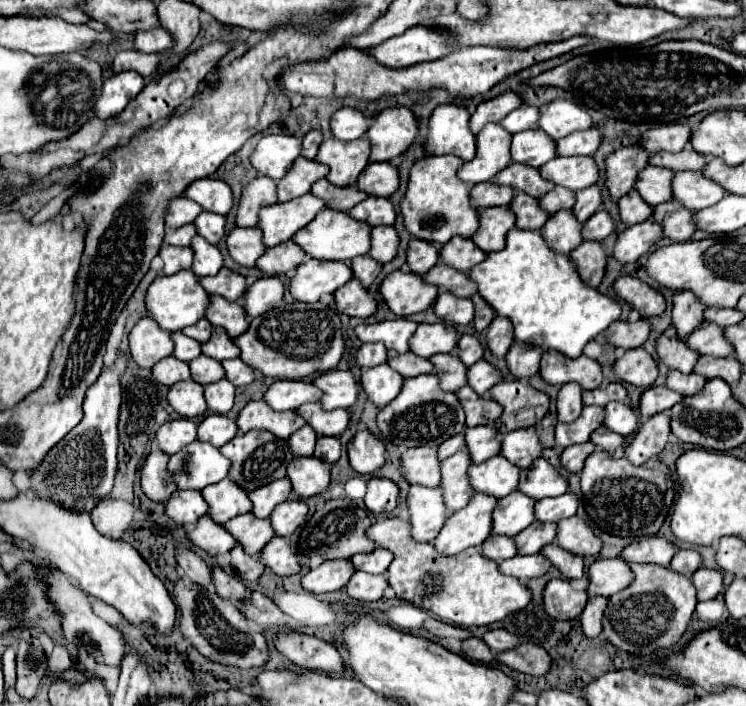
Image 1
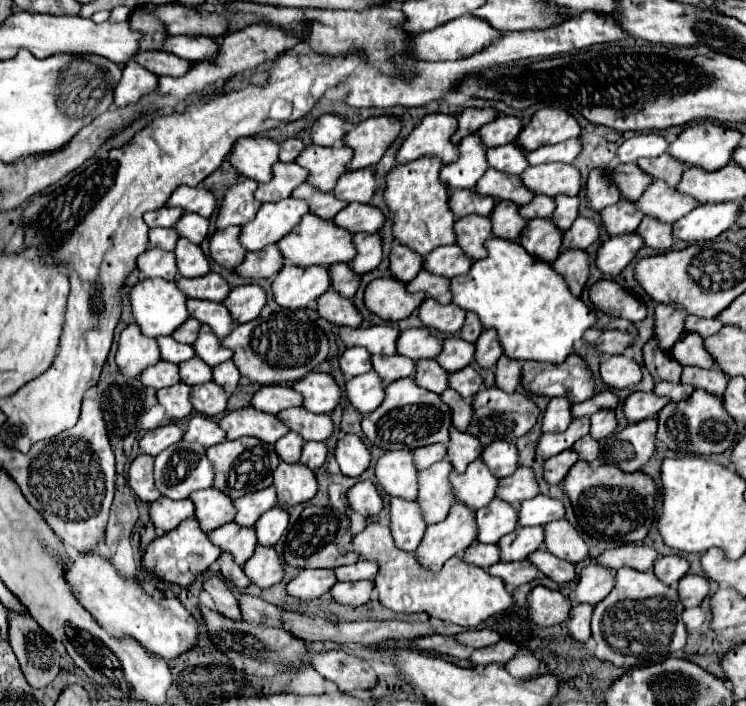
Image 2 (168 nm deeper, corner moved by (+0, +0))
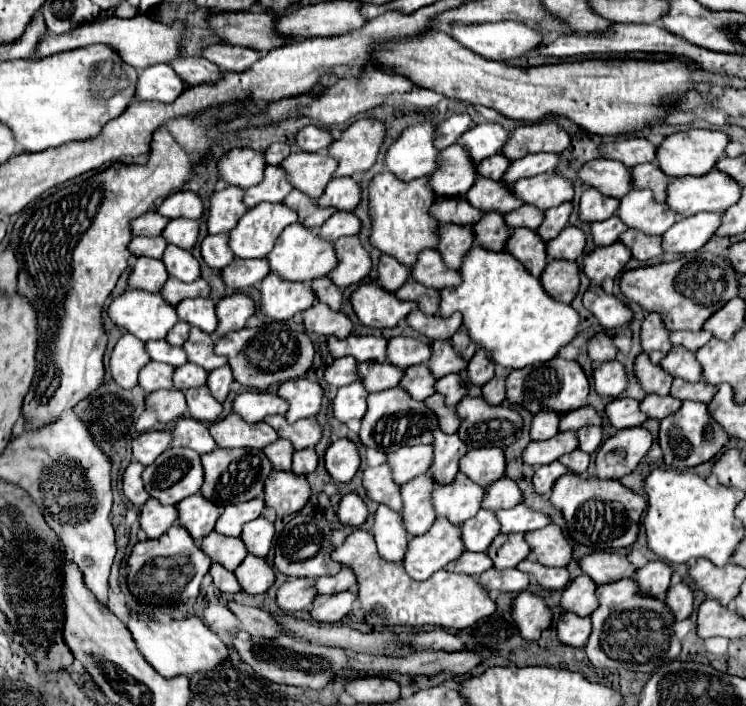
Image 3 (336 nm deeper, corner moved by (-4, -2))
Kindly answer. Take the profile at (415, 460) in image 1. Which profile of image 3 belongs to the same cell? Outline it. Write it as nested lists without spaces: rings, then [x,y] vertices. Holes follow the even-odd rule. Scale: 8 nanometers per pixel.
[[[389,465],[369,467],[363,473],[363,485],[367,495],[377,501],[385,503],[395,511],[401,511],[401,487],[393,481],[393,473],[389,473]]]

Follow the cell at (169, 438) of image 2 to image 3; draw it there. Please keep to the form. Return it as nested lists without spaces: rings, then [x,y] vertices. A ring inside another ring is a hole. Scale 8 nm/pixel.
[[[149,431],[139,435],[133,441],[133,457],[135,461],[149,465],[153,463],[163,451],[167,451],[171,447],[173,441],[173,433],[171,431]]]

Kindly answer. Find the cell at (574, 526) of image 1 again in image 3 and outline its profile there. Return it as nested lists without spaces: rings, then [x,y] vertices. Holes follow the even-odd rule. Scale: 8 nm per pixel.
[[[555,523],[527,533],[525,539],[531,545],[531,555],[547,567],[567,567],[567,563],[573,559],[573,545]]]

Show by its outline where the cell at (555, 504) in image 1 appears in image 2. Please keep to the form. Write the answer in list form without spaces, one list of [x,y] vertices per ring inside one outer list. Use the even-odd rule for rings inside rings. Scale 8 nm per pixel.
[[[537,495],[535,499],[527,499],[519,505],[517,523],[521,527],[545,525],[555,519],[563,519],[563,515],[565,515],[565,507],[561,501],[555,501],[545,495]]]

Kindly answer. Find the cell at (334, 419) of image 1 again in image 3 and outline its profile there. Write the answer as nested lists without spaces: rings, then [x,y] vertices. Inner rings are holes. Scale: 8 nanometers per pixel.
[[[269,415],[265,421],[279,433],[279,437],[289,439],[295,449],[315,447],[323,435],[317,419],[299,419],[295,423],[287,423],[283,415]]]

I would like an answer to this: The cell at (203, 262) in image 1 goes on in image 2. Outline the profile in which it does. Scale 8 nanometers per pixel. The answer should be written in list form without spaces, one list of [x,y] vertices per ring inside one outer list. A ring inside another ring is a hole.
[[[179,239],[173,253],[177,259],[177,269],[183,277],[201,277],[209,273],[209,261],[199,245],[189,243],[187,239]]]

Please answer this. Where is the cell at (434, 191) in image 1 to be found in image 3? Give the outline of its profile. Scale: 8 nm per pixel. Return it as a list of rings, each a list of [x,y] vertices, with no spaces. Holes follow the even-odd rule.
[[[389,171],[375,175],[369,183],[369,205],[373,209],[373,229],[369,237],[371,245],[375,245],[387,255],[393,255],[403,265],[413,267],[421,251],[435,249],[439,243],[439,221],[429,213],[435,201],[437,195],[429,185],[429,177],[401,181]]]

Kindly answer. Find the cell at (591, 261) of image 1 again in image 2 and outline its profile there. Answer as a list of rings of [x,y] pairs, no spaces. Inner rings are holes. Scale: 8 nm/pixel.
[[[563,249],[559,257],[551,263],[551,267],[565,279],[569,285],[569,291],[579,297],[587,279],[589,279],[589,261],[587,253],[577,251],[577,249]]]

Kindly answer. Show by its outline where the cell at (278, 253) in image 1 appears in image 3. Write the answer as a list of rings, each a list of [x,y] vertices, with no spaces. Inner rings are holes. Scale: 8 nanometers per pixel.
[[[235,259],[221,269],[223,281],[233,289],[245,289],[259,285],[269,275],[269,261],[265,259]]]

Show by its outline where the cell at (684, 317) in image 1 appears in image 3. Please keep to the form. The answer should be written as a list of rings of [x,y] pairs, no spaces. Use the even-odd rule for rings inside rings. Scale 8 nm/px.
[[[647,313],[641,325],[641,347],[645,353],[649,353],[653,363],[661,363],[661,359],[669,353],[671,341],[669,341],[669,329],[665,329],[665,323],[661,321],[661,315]]]

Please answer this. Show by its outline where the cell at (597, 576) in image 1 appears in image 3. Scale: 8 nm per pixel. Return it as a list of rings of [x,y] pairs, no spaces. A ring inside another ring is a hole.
[[[581,575],[565,587],[563,597],[561,597],[561,607],[577,613],[581,617],[591,615],[599,605],[595,591],[597,591],[597,585],[593,585],[593,581],[589,581],[589,577]]]

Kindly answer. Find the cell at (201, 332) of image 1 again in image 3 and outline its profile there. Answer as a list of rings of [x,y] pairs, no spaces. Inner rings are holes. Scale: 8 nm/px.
[[[179,321],[179,325],[175,325],[175,327],[169,331],[169,335],[165,337],[167,343],[171,343],[171,345],[179,345],[179,347],[181,347],[181,345],[189,339],[189,329],[191,329],[189,323]]]

